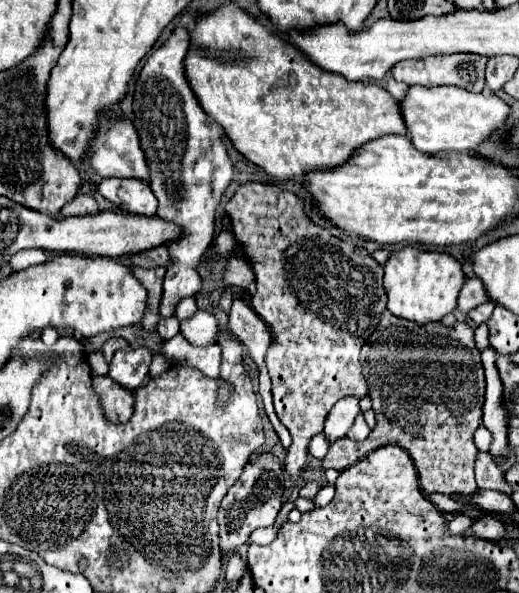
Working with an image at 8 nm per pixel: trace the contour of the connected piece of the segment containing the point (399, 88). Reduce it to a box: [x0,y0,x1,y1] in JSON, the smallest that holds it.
[386,77,409,100]

